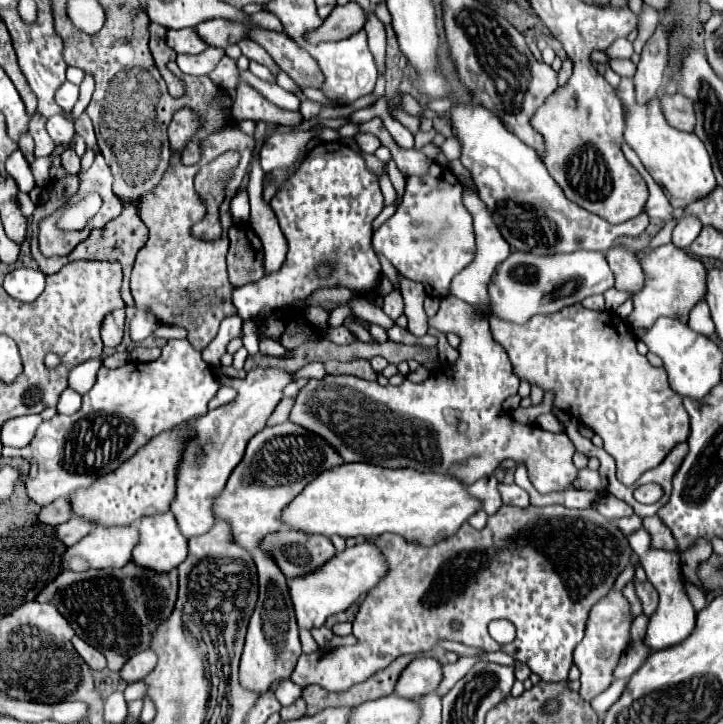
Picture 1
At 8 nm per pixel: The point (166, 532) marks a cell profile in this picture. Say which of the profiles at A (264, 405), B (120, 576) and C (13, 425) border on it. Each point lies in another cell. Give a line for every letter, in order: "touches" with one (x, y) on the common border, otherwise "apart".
A: touches (178, 524)
B: touches (151, 569)
C: apart

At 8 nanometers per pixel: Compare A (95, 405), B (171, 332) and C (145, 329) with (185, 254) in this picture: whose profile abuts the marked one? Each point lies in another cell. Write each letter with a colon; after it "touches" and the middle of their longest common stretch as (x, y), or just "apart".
A: touches (192, 345)
B: touches (176, 325)
C: touches (150, 313)

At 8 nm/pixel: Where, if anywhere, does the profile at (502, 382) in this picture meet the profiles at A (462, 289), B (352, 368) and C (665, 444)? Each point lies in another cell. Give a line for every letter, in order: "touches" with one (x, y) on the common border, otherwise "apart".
A: touches (464, 301)
B: touches (352, 375)
C: touches (503, 348)

